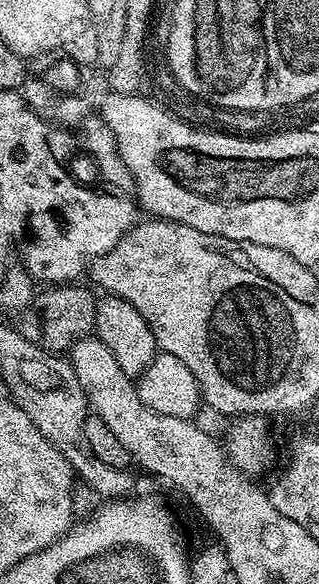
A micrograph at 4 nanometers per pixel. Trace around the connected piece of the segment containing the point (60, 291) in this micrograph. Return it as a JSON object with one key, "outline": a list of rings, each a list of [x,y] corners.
{"outline":[[[56,284],[37,293],[24,313],[19,315],[21,336],[49,352],[68,352],[80,338],[93,333],[96,324],[97,295],[92,295],[82,284]]]}

